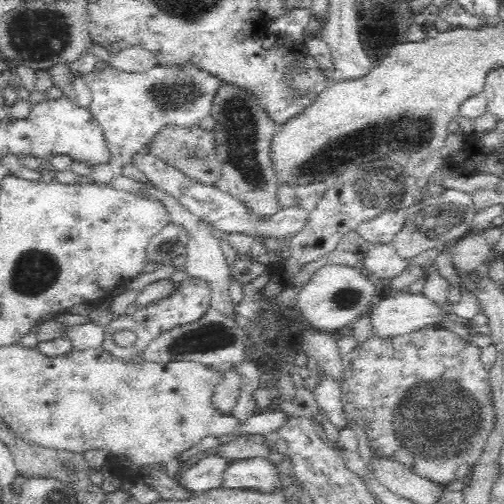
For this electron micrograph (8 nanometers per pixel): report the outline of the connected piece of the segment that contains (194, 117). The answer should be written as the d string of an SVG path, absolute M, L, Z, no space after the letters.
M193 60L158 63L152 68L130 73L105 66L85 78L92 92L88 109L100 125L111 152L111 161L107 165L92 168L90 177L98 184L108 184L122 175L122 168L133 164L136 156L148 149L153 138L169 124L186 129L198 125L202 118L210 115L214 97L226 86Z

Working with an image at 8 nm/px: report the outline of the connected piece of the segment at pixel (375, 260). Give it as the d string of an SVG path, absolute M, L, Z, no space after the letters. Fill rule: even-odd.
M391 244L370 248L364 262L365 273L374 279L394 279L413 263L408 258L402 258Z

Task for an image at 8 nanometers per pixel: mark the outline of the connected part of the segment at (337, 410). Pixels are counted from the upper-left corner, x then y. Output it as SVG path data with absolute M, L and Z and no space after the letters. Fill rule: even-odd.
M323 374L313 393L320 409L326 415L326 420L330 422L334 430L340 432L346 429L349 420L341 403L341 390L338 382Z

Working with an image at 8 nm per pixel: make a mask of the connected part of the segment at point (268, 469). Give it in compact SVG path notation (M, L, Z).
M260 457L231 461L223 474L223 486L267 495L275 493L282 488L276 467L269 459Z

